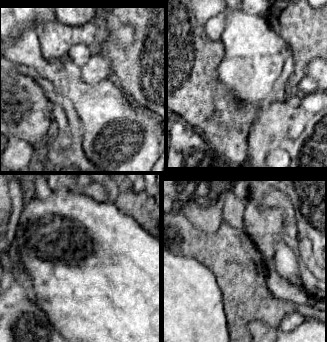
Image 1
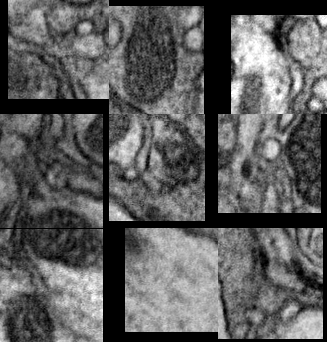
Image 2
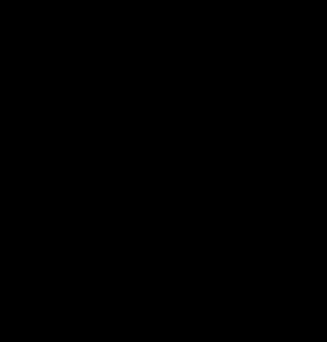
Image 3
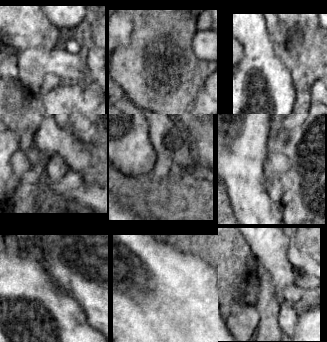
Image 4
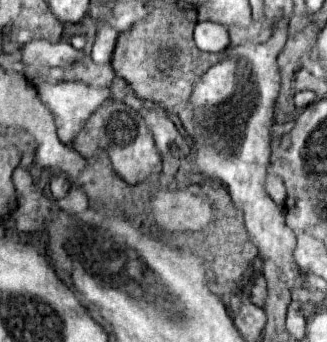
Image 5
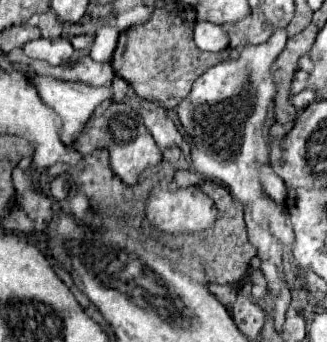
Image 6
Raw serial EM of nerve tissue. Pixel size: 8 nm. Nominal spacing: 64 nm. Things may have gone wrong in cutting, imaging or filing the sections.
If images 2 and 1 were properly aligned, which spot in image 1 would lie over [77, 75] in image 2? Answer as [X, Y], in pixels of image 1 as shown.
[70, 98]

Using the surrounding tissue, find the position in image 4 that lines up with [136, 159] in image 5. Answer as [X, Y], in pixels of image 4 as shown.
[130, 150]

